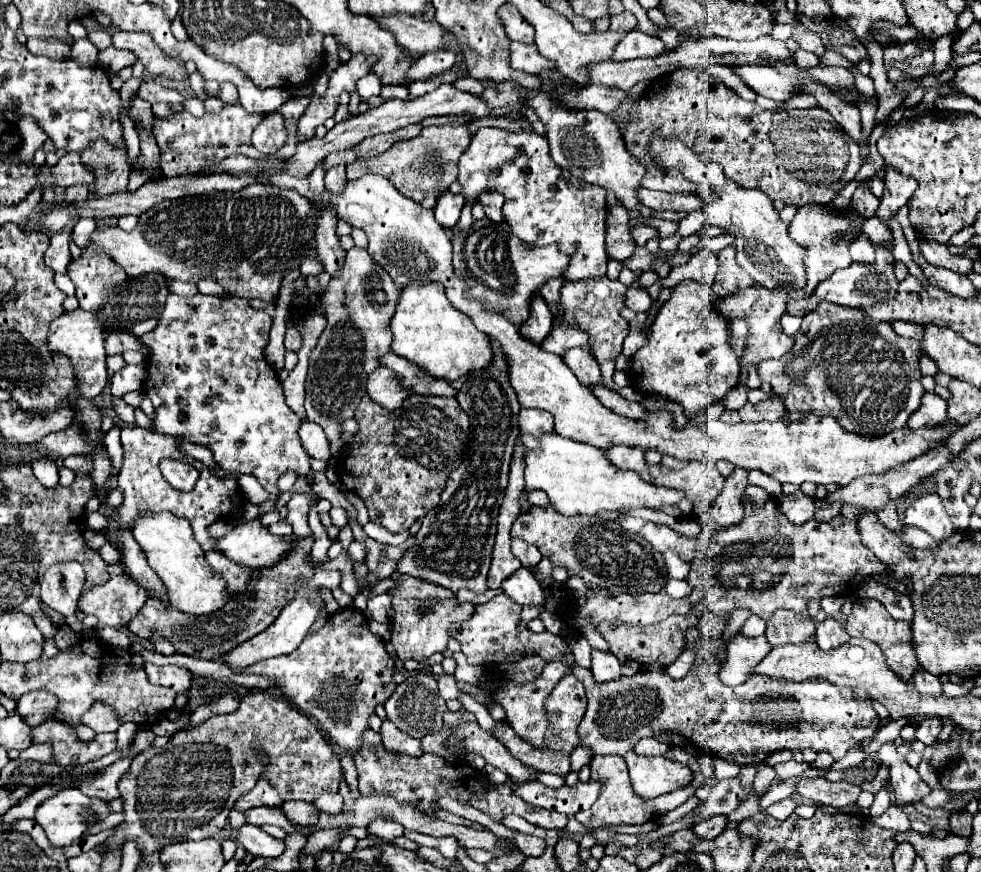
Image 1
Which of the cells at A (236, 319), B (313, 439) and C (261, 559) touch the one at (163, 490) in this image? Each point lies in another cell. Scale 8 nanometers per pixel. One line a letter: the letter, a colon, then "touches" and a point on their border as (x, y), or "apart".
A: touches (164, 433)
B: apart
C: touches (233, 560)

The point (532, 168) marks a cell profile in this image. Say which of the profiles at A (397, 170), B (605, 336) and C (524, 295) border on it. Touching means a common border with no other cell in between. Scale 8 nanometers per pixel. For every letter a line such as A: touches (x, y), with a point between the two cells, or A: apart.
A: touches (460, 157)
B: touches (584, 279)
C: touches (540, 246)

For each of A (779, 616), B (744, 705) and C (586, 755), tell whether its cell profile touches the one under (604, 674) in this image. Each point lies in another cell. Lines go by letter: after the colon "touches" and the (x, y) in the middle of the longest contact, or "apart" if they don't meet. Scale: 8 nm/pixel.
A: apart
B: touches (604, 681)
C: apart

